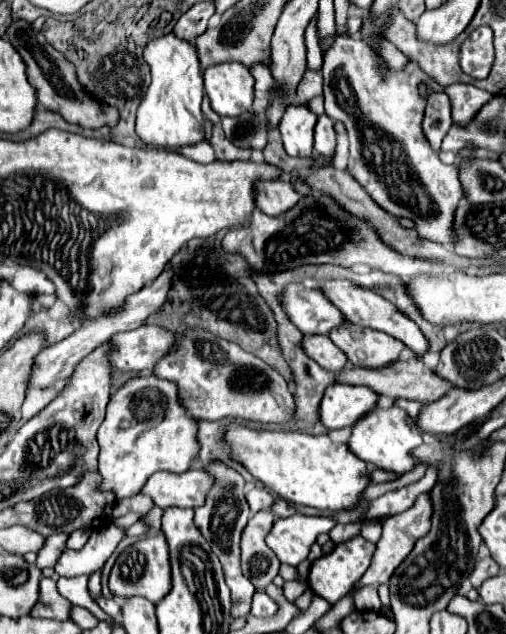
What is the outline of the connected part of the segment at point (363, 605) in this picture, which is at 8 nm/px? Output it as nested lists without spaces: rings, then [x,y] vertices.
[[[375,586],[357,588],[357,592],[353,592],[353,600],[355,600],[355,608],[361,612],[367,612],[367,610],[379,612],[381,610],[381,602],[379,602]]]

